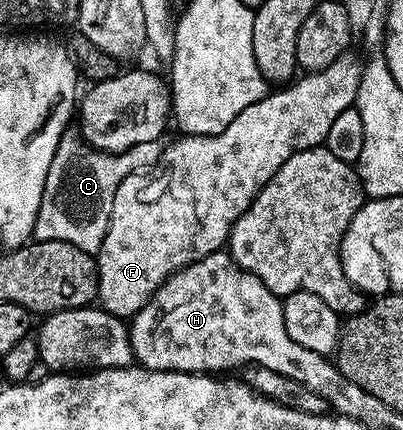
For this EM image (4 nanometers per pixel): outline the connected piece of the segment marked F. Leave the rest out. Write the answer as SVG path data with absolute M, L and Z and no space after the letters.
M353 52L343 53L335 64L327 64L325 70L302 73L284 88L274 89L277 90L274 94L273 91L266 93L255 104L243 108L243 112L239 112L239 116L235 116L221 134L178 137L178 142L171 143L162 152L161 158L159 154L152 169L127 176L115 192L109 227L101 247L95 251L96 301L100 309L122 320L132 319L149 303L149 298L173 271L190 266L203 256L218 253L228 243L237 218L243 216L243 212L247 212L249 205L257 199L261 187L273 179L275 172L287 164L292 154L322 145L339 112L350 109L356 103L362 65L362 59L357 59Z

